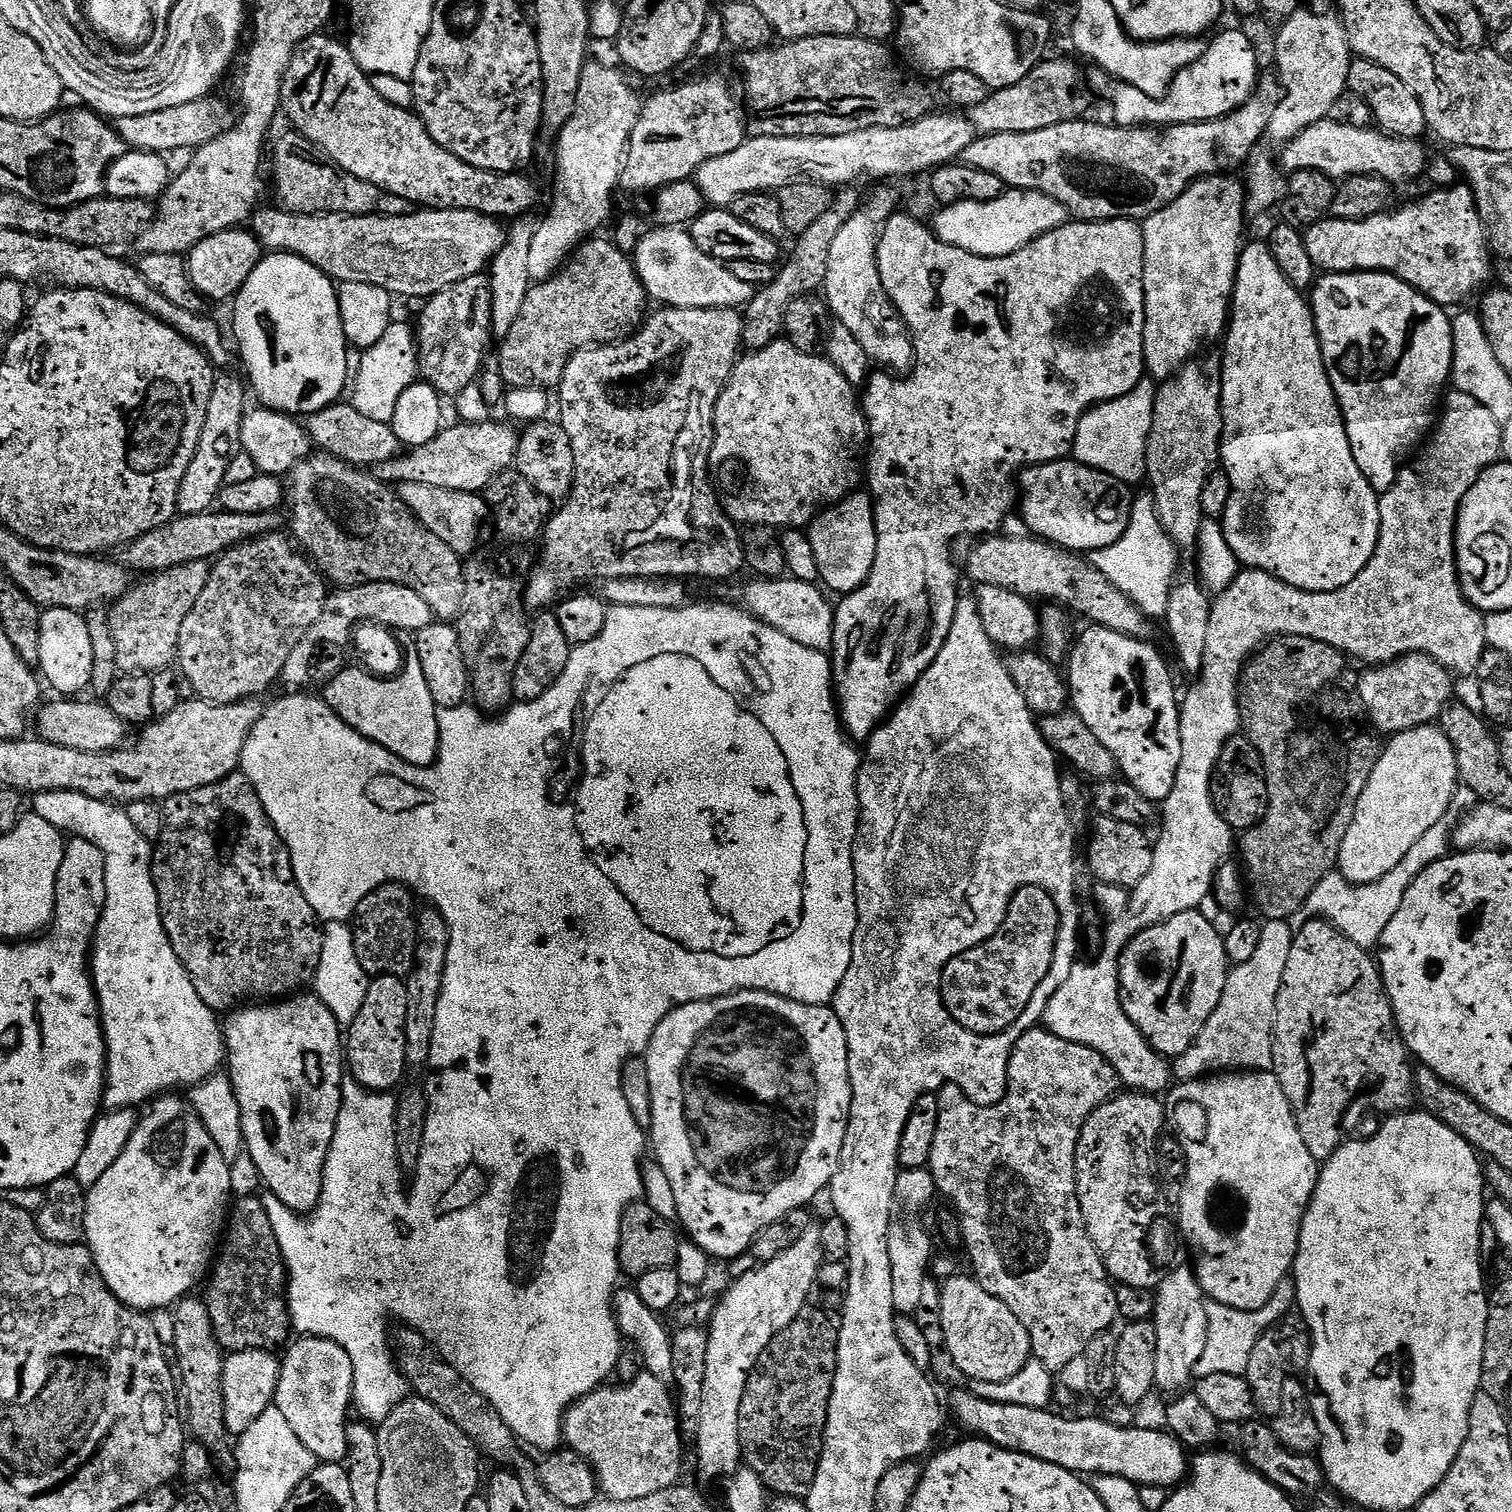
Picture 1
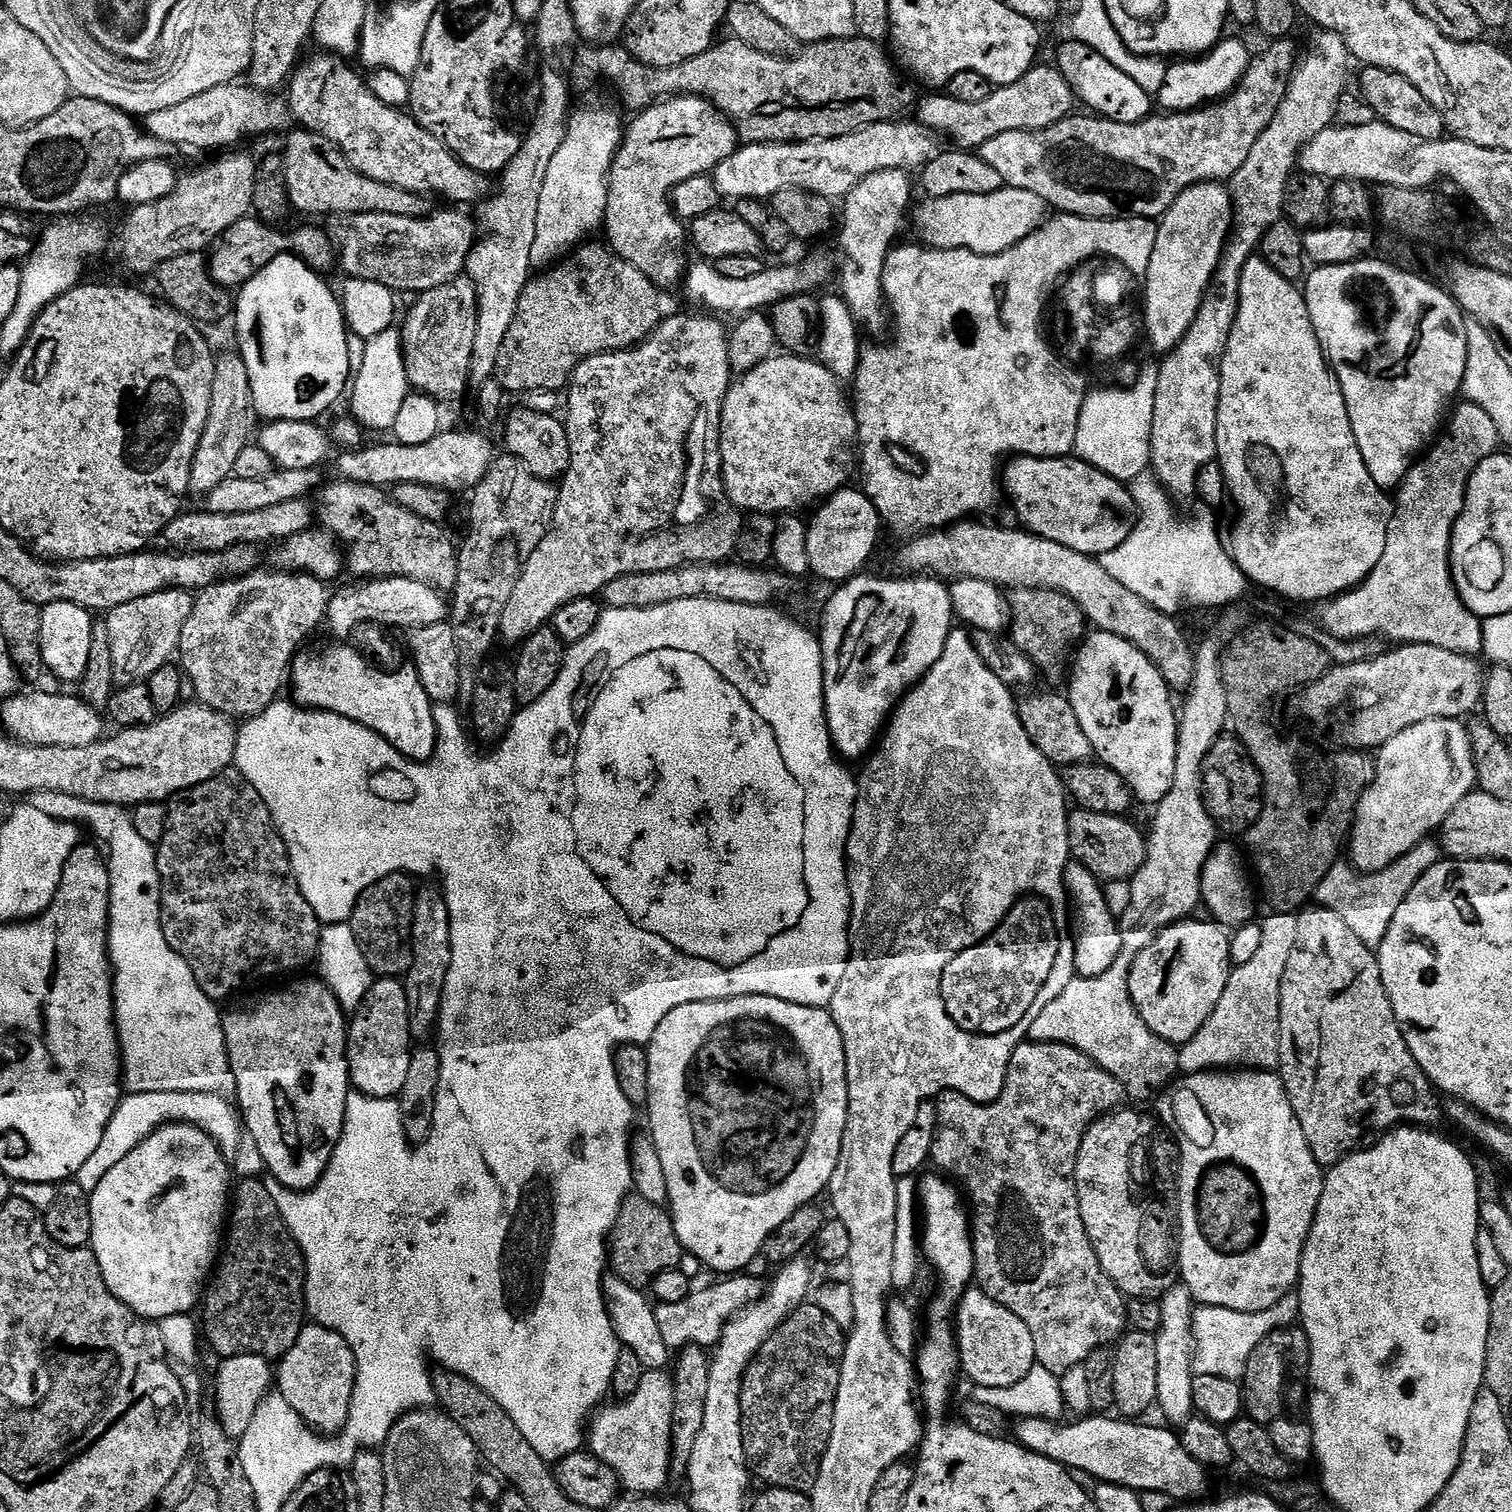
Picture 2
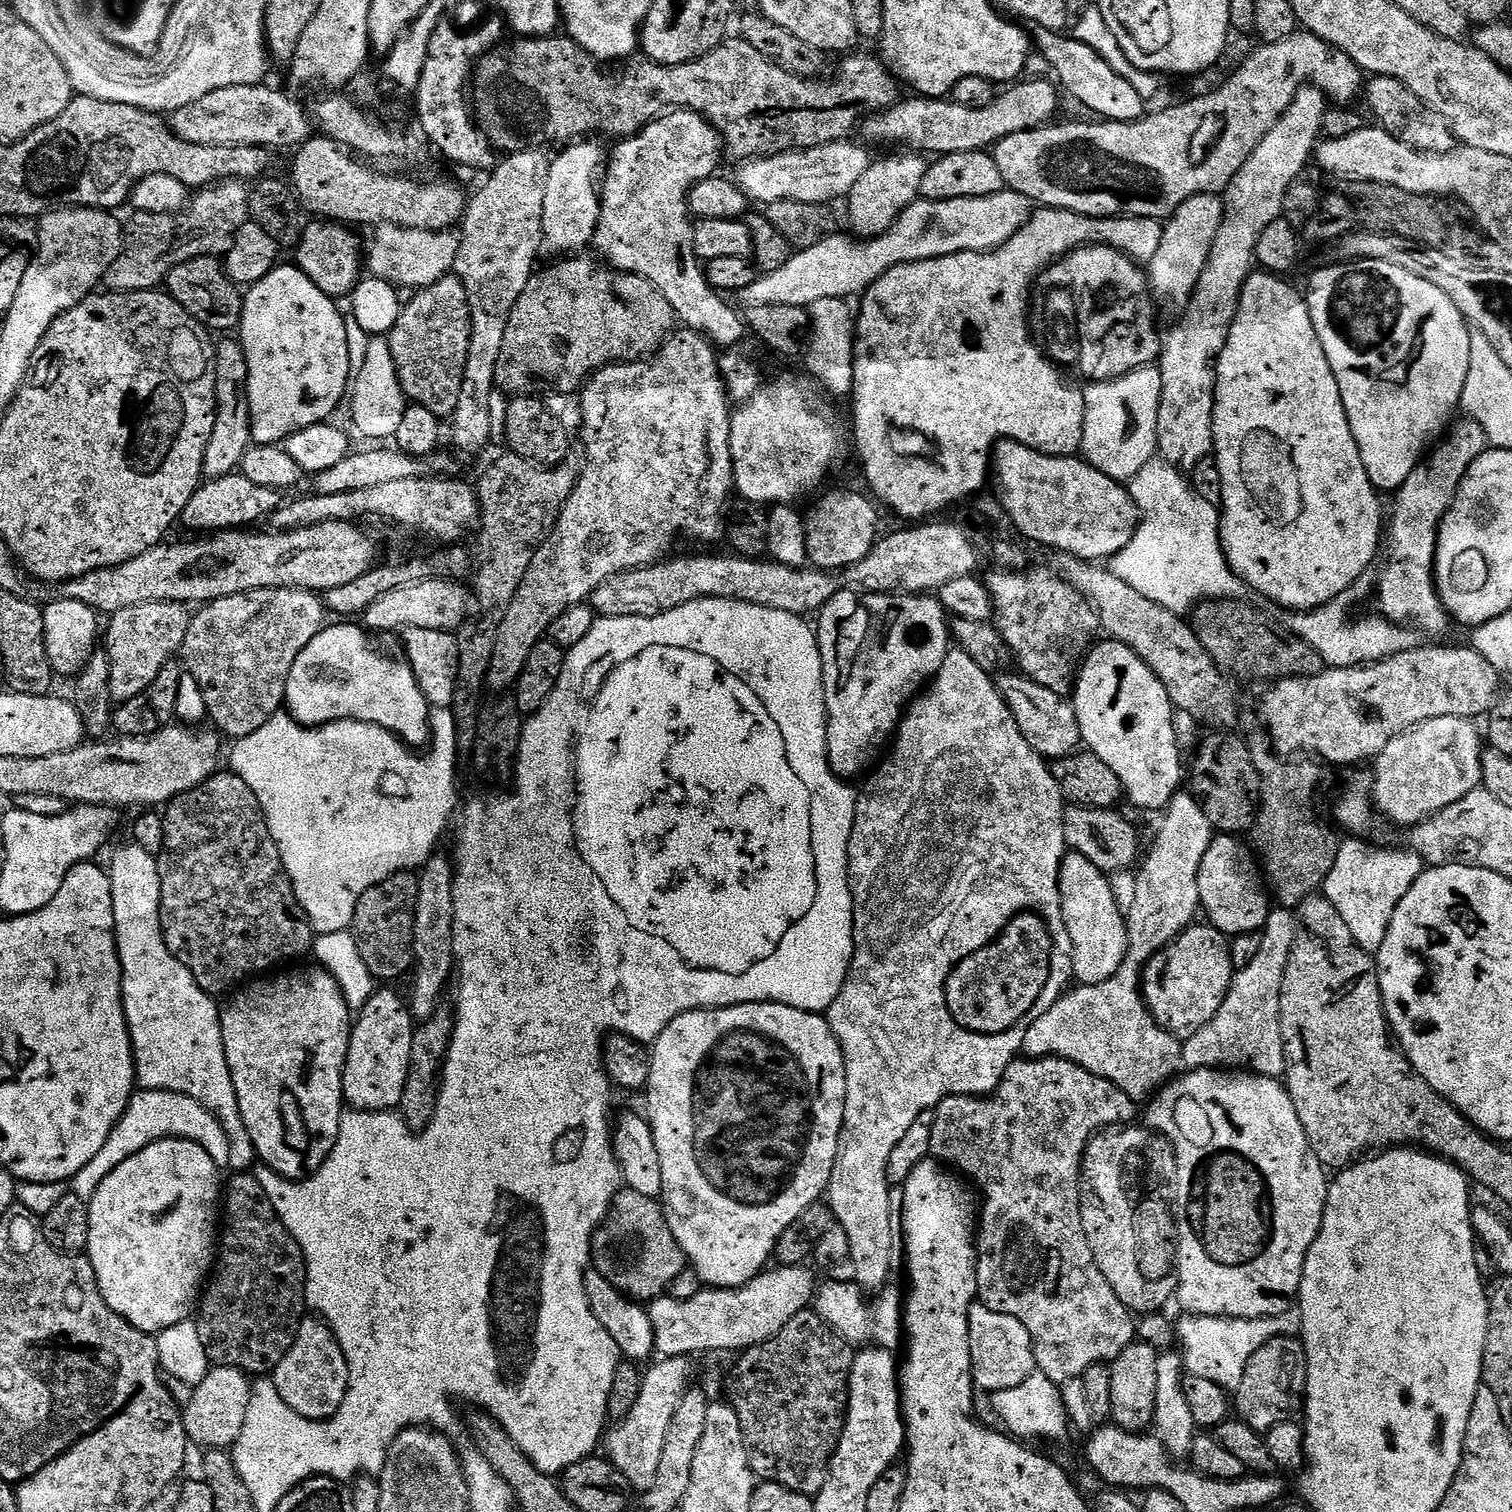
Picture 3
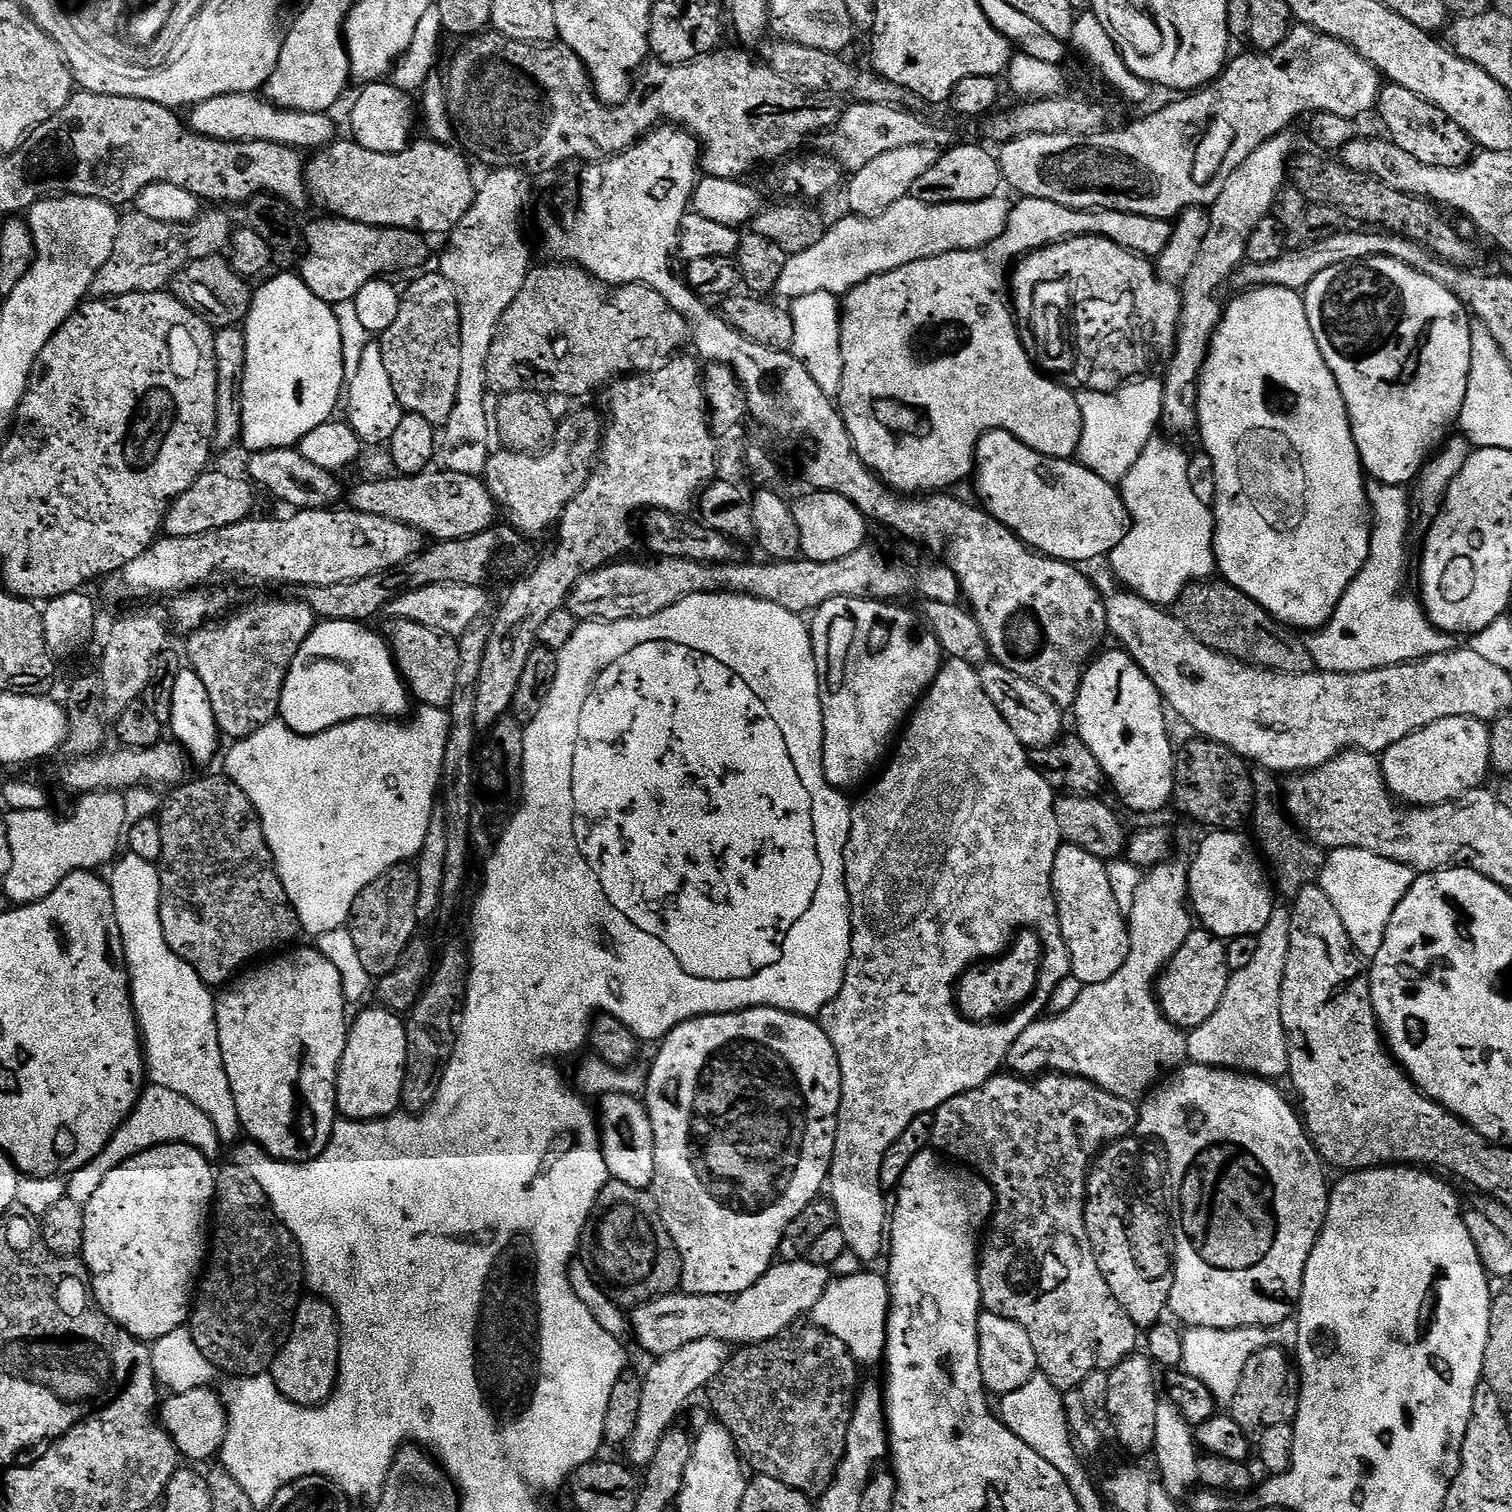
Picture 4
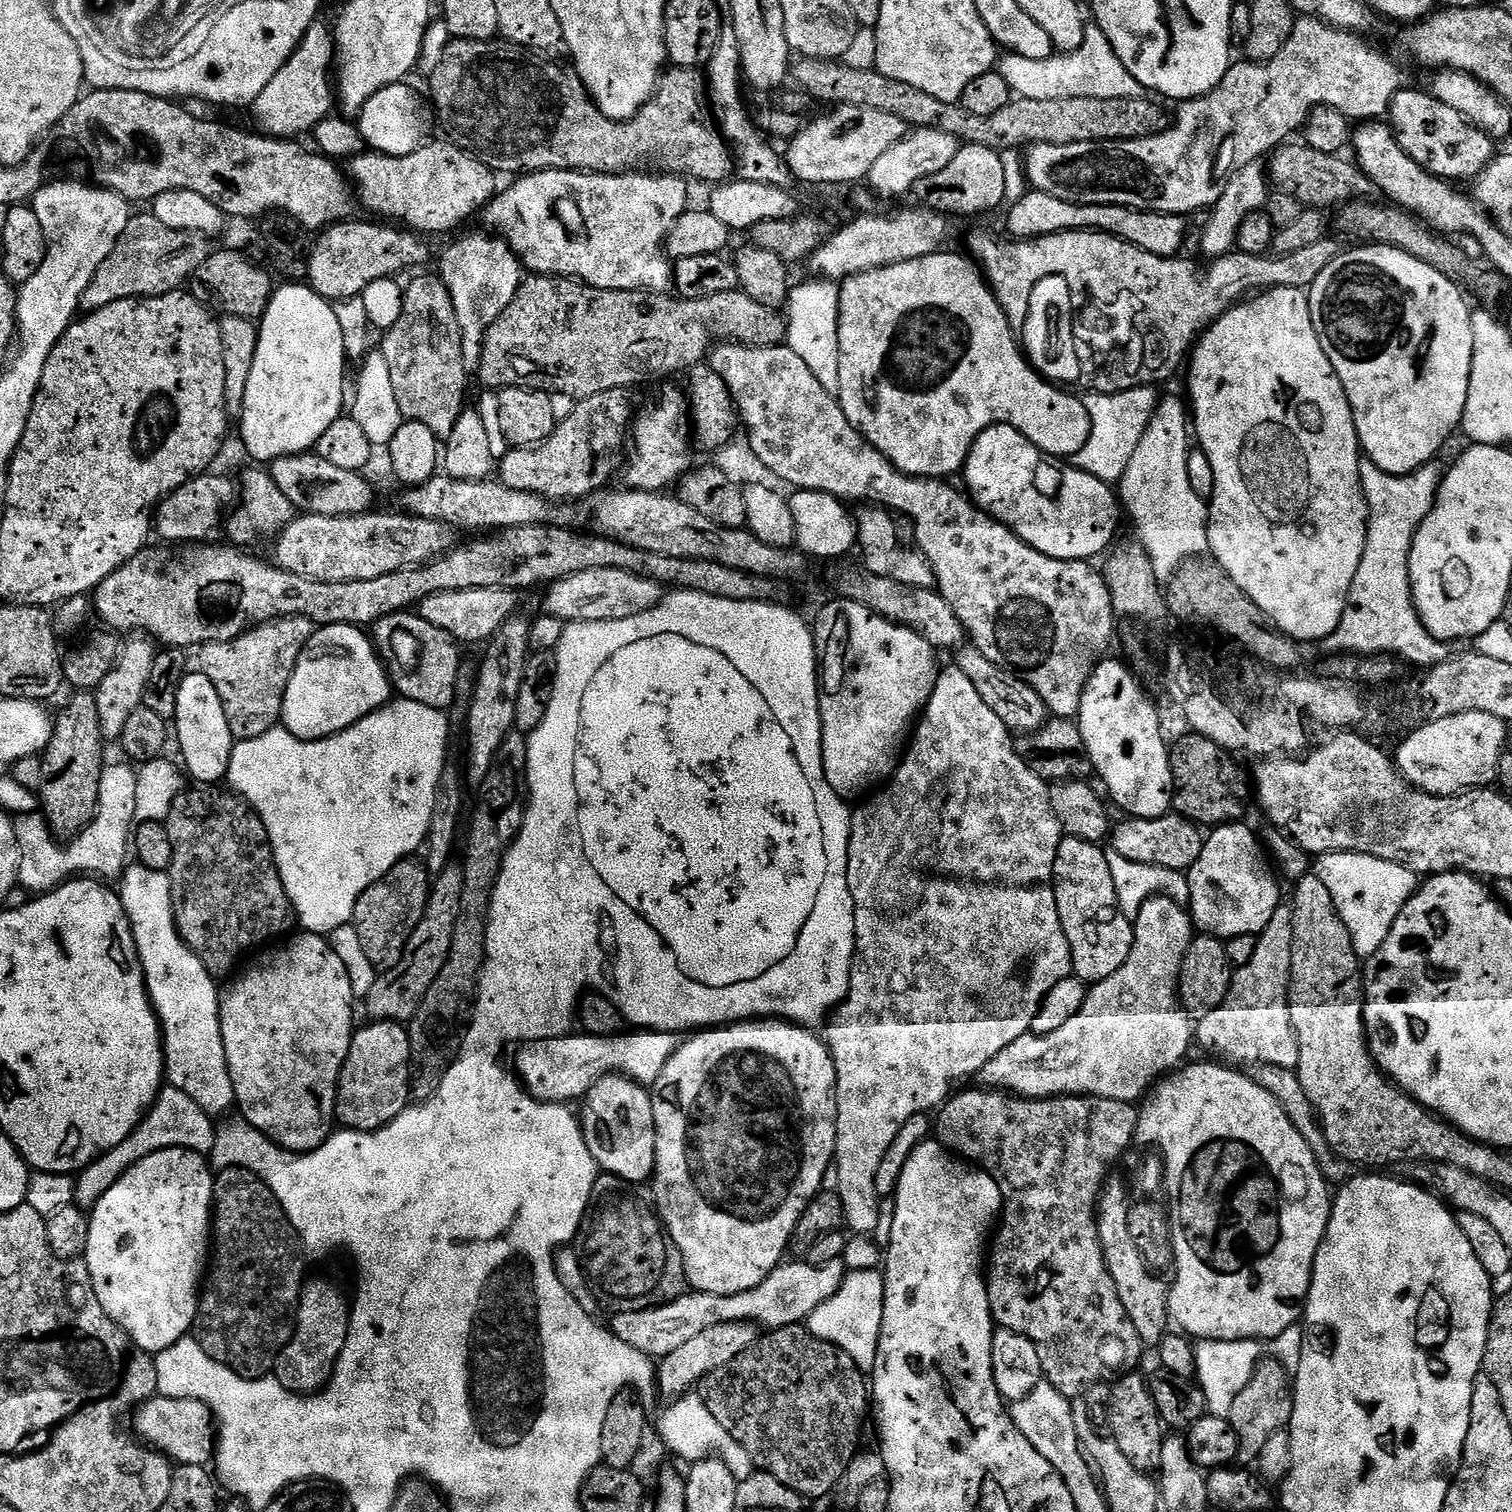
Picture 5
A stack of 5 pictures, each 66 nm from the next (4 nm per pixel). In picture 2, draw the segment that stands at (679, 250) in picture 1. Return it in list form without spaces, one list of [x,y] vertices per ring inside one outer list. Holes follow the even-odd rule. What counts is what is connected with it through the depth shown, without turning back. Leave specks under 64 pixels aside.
[[[808,260],[801,268],[772,268],[765,267],[762,274],[756,274],[749,280],[734,280],[718,274],[718,270],[711,263],[700,262],[687,269],[686,281],[688,280],[688,296],[692,300],[697,300],[700,304],[705,304],[713,313],[716,312],[736,312],[743,314],[746,312],[758,312],[771,309],[789,297],[801,294],[815,293],[815,288],[820,288],[828,280],[828,268],[820,260]]]

